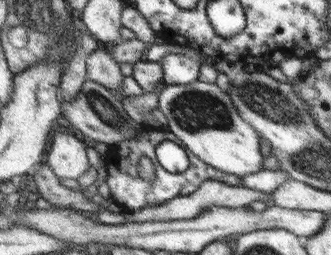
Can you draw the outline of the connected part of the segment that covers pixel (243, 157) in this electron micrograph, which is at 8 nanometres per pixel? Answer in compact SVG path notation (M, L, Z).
M195 80L187 85L166 84L158 95L158 109L167 118L167 131L174 133L185 148L221 173L243 177L263 170L257 132L240 115L231 98L217 85Z

